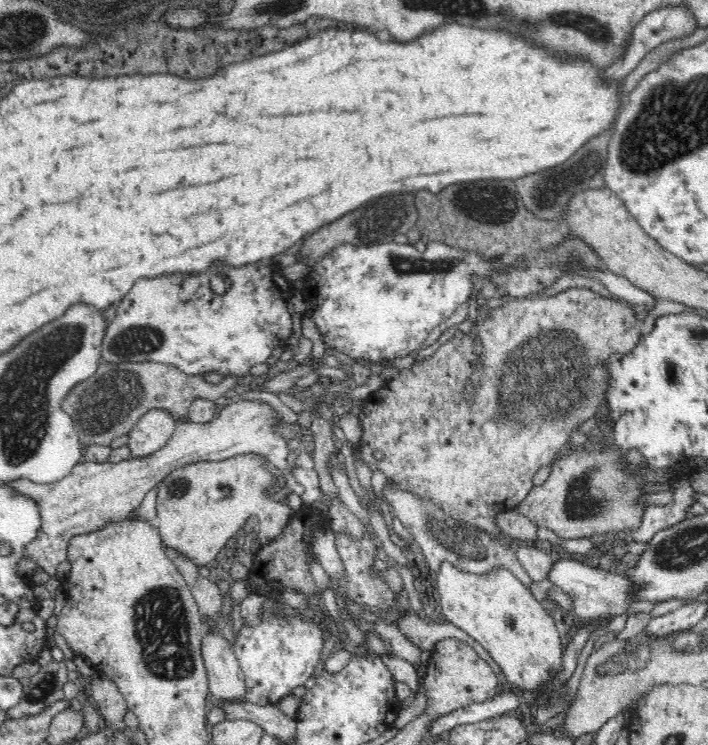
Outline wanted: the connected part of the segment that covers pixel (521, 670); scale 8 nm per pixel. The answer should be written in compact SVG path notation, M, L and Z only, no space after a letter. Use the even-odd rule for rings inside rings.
M444 561L439 568L439 572L437 573L437 588L439 589L440 594L440 604L441 604L441 614L445 617L445 620L448 622L452 622L454 626L458 626L467 632L478 644L481 644L487 651L488 654L494 659L494 662L502 669L502 675L506 677L506 680L510 682L510 684L516 684L518 688L521 688L523 691L534 691L536 693L536 705L534 709L540 704L548 704L550 701L555 698L560 698L562 696L563 691L566 689L566 684L562 684L562 688L558 688L558 690L549 690L549 682L553 679L553 676L558 674L558 672L562 672L562 642L560 641L560 634L556 629L556 625L554 625L554 620L552 616L544 609L544 606L534 598L532 592L522 581L514 576L512 572L504 569L504 567L500 567L490 571L485 575L478 575L470 572L464 572L460 570L454 565L451 565L449 562Z

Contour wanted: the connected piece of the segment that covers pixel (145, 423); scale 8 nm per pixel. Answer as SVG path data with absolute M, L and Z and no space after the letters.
M164 410L146 412L128 434L131 459L142 460L162 449L172 439L177 426L177 421Z

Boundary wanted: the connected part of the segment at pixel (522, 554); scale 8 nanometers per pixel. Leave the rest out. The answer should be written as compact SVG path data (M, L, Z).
M523 543L514 551L517 554L518 562L521 562L522 568L526 570L526 574L533 582L540 582L540 580L547 578L549 570L553 566L548 549L537 543Z

